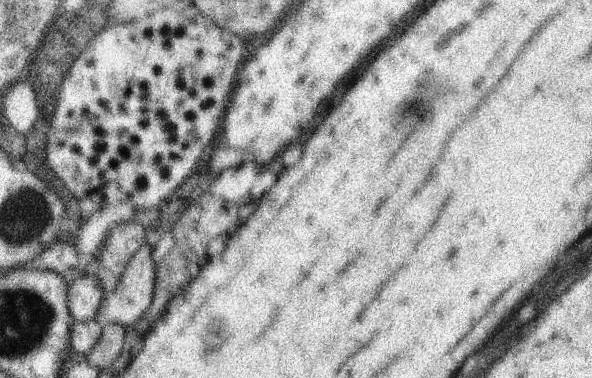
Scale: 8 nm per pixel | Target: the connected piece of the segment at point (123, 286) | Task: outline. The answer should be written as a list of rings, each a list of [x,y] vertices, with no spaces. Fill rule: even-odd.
[[[147,244],[142,246],[126,265],[124,276],[119,280],[114,292],[108,298],[104,297],[96,314],[96,320],[101,324],[119,324],[128,330],[141,320],[151,303],[155,287],[155,266],[158,264],[153,261],[151,255],[153,248]]]

